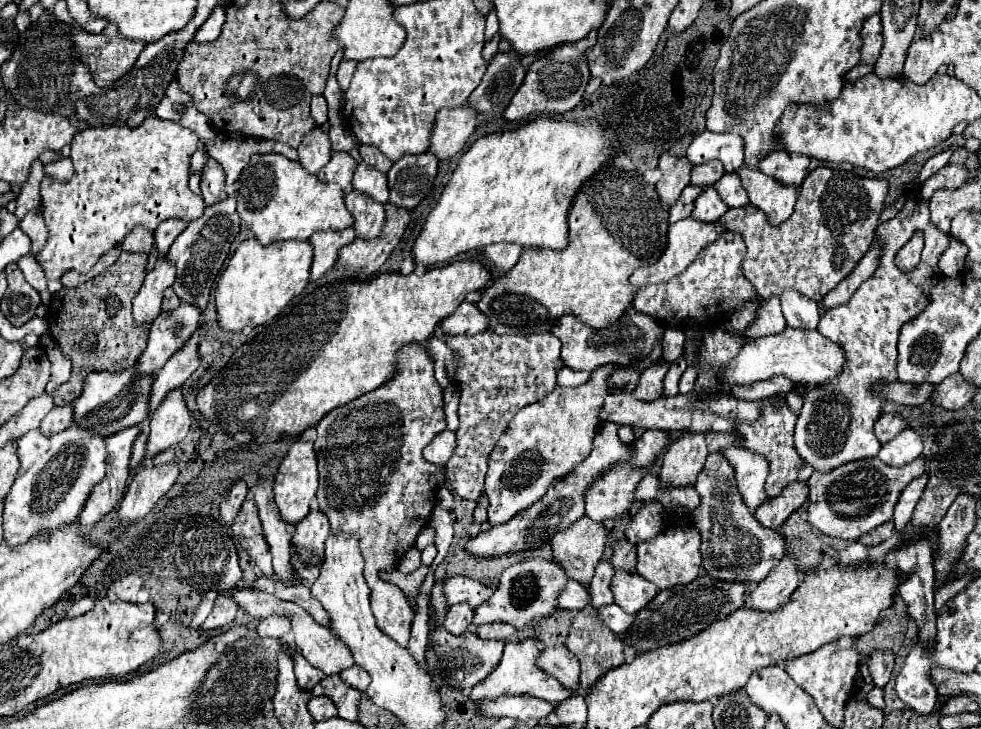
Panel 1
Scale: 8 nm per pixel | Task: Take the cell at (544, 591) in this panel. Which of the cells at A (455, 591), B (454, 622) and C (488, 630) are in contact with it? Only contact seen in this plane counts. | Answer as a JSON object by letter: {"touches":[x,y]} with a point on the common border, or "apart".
{"A":{"touches":[486,600]},"B":{"touches":[472,619]},"C":{"touches":[497,621]}}

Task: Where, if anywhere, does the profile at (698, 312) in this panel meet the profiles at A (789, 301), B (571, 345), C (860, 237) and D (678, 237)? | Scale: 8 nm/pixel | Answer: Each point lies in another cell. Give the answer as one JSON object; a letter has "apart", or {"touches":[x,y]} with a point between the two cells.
{"A":"apart","B":{"touches":[651,316]},"C":{"touches":[742,262]},"D":{"touches":[688,264]}}

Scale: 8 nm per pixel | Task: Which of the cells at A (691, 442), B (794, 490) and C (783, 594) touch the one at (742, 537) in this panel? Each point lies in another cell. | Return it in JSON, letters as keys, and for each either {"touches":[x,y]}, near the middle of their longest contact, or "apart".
{"A":{"touches":[701,469]},"B":{"touches":[762,524]},"C":{"touches":[772,568]}}

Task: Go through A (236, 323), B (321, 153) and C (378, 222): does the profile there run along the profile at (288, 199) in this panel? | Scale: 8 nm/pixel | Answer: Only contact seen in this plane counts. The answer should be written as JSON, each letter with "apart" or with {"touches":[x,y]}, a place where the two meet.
{"A":{"touches":[277,241]},"B":{"touches":[305,169]},"C":{"touches":[348,209]}}

